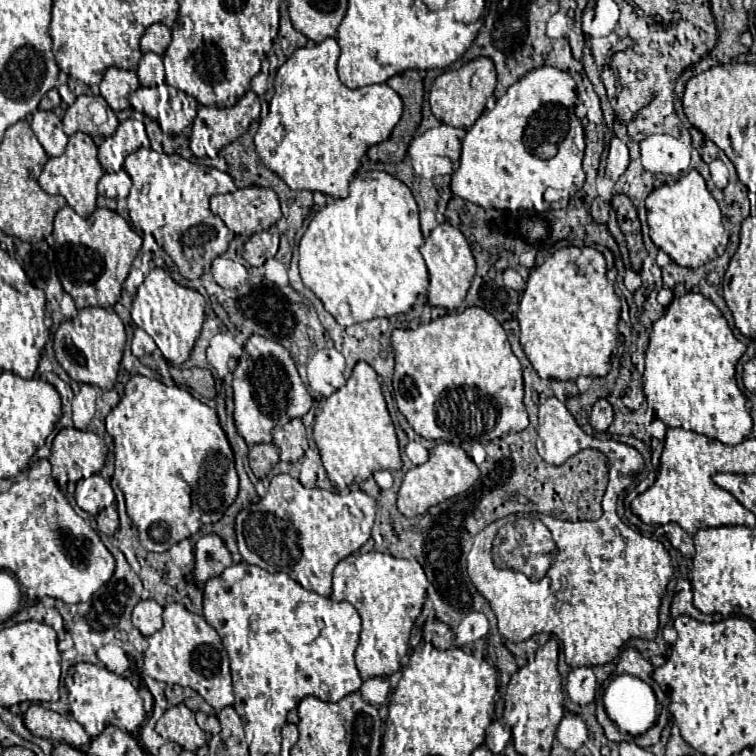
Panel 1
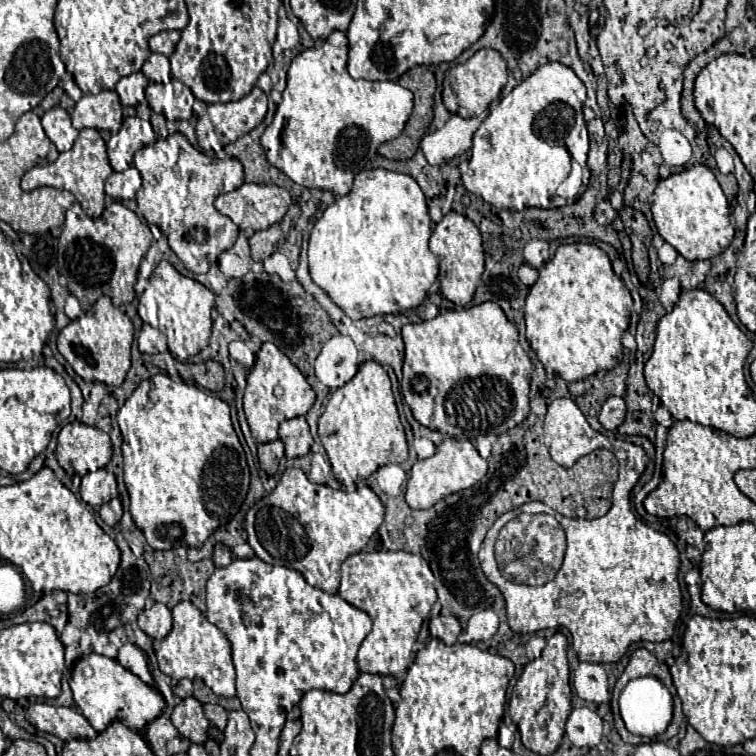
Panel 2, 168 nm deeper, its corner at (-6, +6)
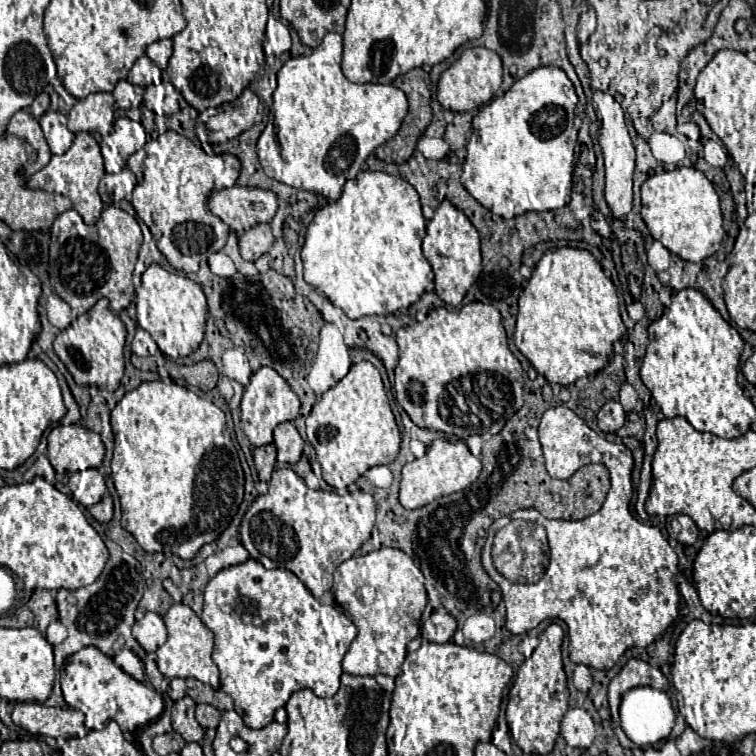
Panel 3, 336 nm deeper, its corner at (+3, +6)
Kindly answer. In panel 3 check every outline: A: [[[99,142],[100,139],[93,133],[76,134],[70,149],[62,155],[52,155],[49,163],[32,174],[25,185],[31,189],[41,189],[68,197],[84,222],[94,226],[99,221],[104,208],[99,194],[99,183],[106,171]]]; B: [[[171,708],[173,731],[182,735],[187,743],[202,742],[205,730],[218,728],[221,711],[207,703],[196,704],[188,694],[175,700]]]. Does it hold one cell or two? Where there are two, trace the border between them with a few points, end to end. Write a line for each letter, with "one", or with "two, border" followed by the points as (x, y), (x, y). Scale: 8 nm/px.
A: one
B: two, border (197, 704), (194, 708), (195, 719), (205, 729)

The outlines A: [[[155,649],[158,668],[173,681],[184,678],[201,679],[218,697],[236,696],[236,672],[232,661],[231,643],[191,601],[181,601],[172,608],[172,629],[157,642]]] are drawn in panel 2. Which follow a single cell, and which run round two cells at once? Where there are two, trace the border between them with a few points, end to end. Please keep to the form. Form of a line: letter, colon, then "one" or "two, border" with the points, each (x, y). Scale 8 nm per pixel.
A: one

